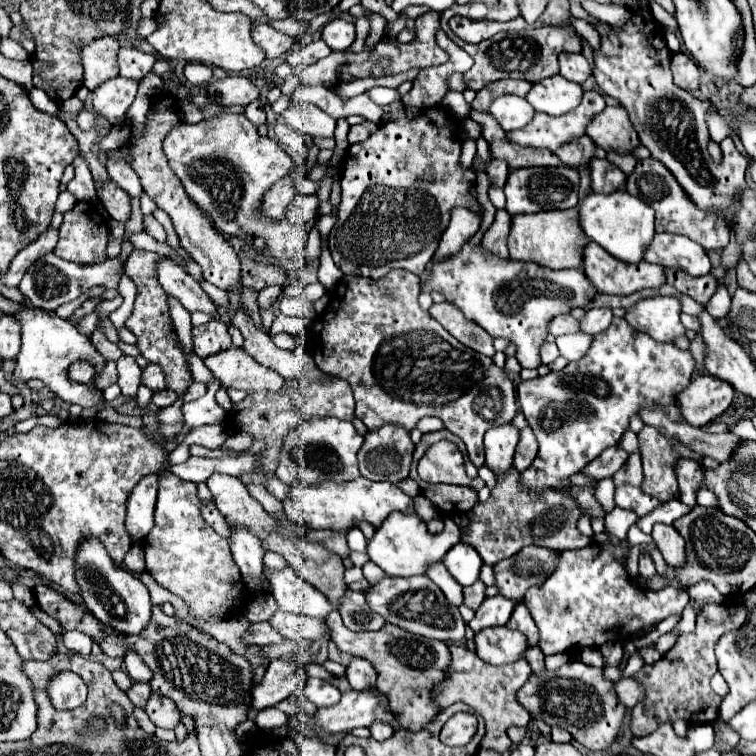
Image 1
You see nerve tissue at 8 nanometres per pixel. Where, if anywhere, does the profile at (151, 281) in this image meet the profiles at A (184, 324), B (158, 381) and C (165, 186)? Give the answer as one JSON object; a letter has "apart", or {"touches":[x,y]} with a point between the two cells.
{"A":{"touches":[175,329]},"B":{"touches":[163,372]},"C":"apart"}

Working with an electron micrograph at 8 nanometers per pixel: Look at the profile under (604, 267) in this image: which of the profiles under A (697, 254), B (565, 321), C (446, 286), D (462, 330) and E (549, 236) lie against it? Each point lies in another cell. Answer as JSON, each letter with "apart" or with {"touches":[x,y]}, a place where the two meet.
{"A":{"touches":[655,263]},"B":"apart","C":{"touches":[590,281]},"D":"apart","E":{"touches":[583,254]}}

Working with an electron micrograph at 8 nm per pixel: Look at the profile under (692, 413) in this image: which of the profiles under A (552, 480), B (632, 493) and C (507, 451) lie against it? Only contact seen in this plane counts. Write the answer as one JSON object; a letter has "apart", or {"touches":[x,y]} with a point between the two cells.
{"A":{"touches":[680,393]},"B":"apart","C":"apart"}

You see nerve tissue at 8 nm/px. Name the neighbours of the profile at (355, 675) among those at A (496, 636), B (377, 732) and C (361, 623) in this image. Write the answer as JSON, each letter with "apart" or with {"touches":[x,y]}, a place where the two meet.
{"A":"apart","B":"apart","C":"apart"}

